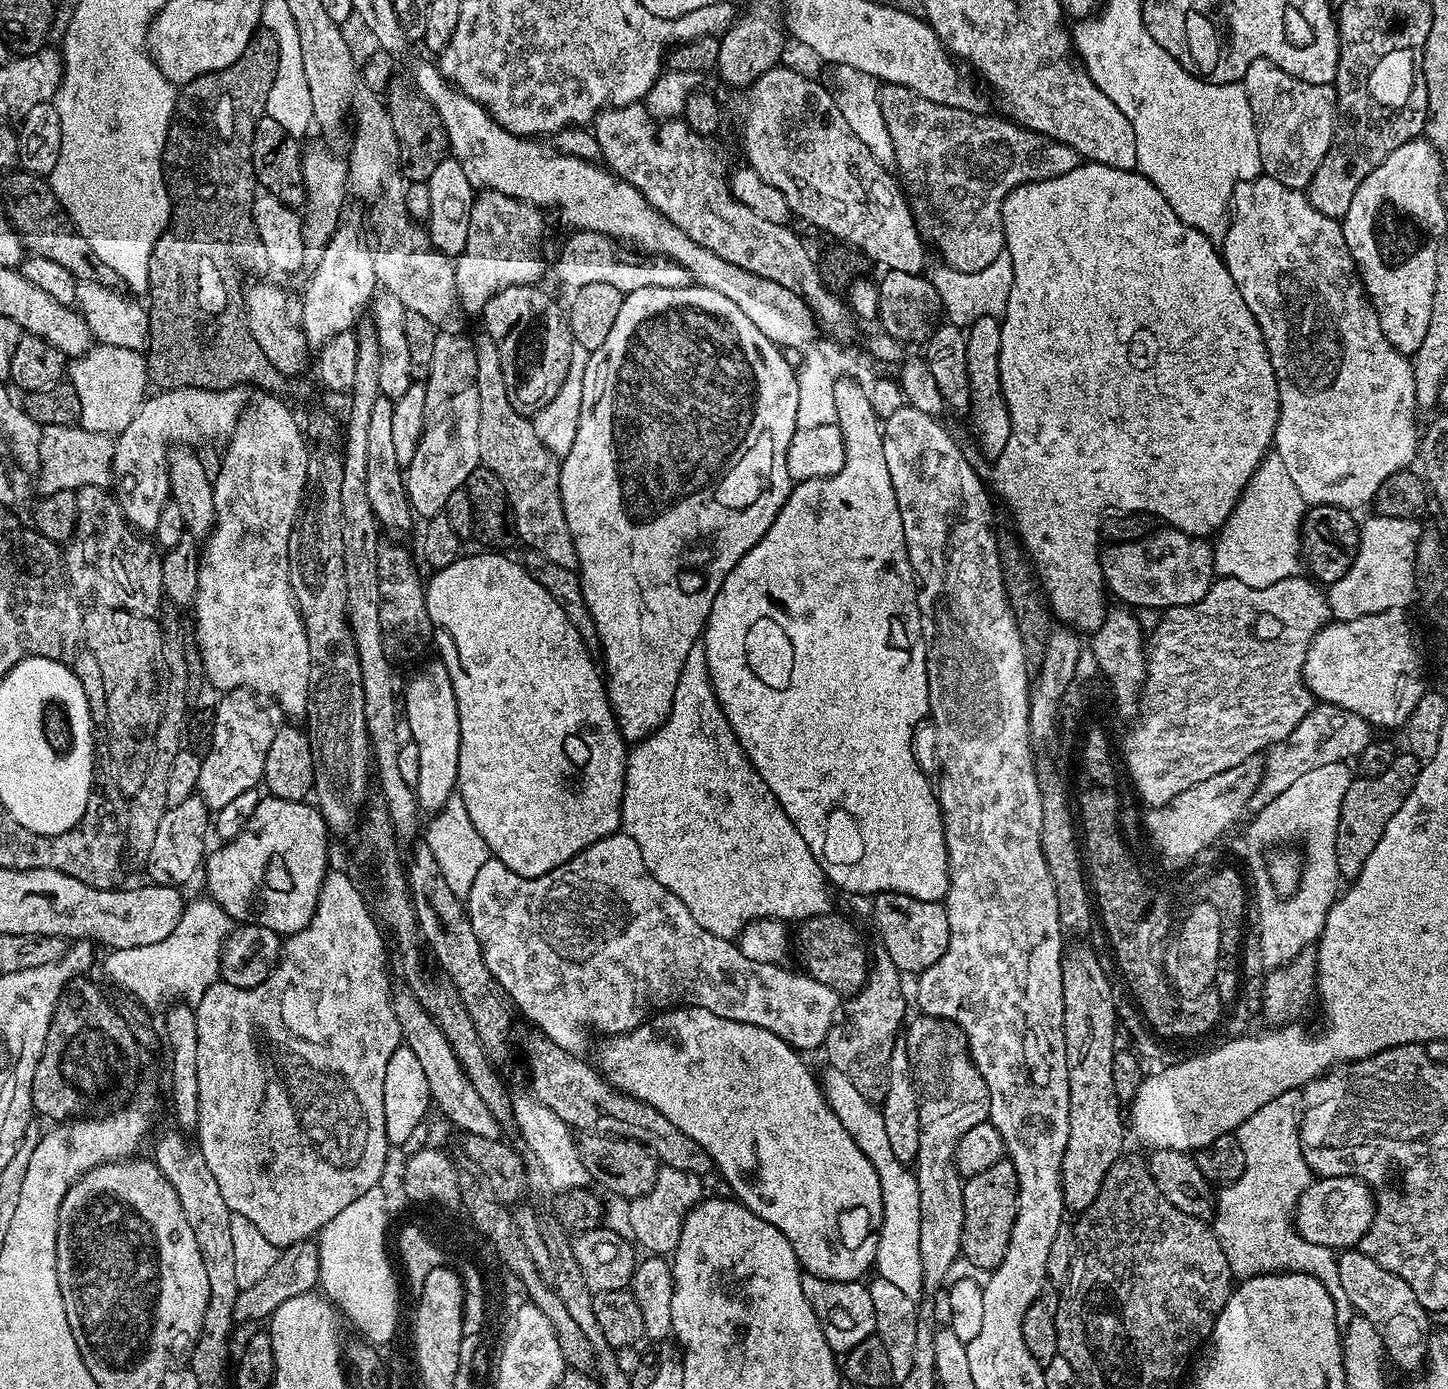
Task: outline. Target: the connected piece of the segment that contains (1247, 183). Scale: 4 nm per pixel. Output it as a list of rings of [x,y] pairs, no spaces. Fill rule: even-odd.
[[[1263,174],[1255,180],[1243,180],[1234,186],[1228,229],[1222,241],[1224,265],[1230,270],[1230,278],[1234,278],[1234,286],[1246,298],[1246,306],[1250,306],[1250,314],[1258,322],[1262,330],[1262,338],[1266,342],[1268,357],[1272,368],[1276,371],[1278,386],[1278,402],[1280,417],[1276,423],[1276,438],[1274,450],[1282,458],[1286,466],[1286,474],[1290,474],[1294,486],[1298,486],[1298,494],[1302,494],[1305,505],[1329,504],[1349,510],[1357,510],[1363,504],[1371,505],[1376,499],[1378,486],[1390,478],[1390,474],[1405,471],[1408,464],[1418,456],[1418,428],[1416,432],[1416,395],[1414,394],[1414,370],[1412,361],[1407,355],[1394,346],[1382,334],[1376,307],[1372,305],[1364,291],[1364,283],[1360,281],[1360,271],[1356,268],[1354,258],[1350,254],[1350,246],[1346,246],[1344,225],[1340,220],[1330,218],[1310,206],[1307,195],[1301,189],[1282,186],[1282,182],[1274,182],[1274,178]]]

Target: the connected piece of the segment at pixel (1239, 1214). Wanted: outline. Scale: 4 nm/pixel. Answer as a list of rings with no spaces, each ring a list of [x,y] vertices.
[[[1299,1091],[1284,1092],[1278,1098],[1266,1102],[1262,1110],[1254,1110],[1246,1122],[1236,1129],[1234,1135],[1240,1139],[1242,1154],[1246,1154],[1246,1170],[1238,1179],[1219,1189],[1214,1200],[1214,1219],[1210,1227],[1215,1232],[1222,1246],[1222,1254],[1226,1254],[1226,1262],[1230,1262],[1233,1277],[1247,1278],[1281,1272],[1301,1272],[1310,1274],[1326,1286],[1336,1311],[1336,1325],[1342,1330],[1350,1326],[1354,1309],[1350,1298],[1346,1298],[1346,1290],[1342,1290],[1342,1282],[1338,1279],[1338,1256],[1333,1249],[1318,1246],[1314,1242],[1306,1242],[1296,1232],[1294,1209],[1300,1196],[1310,1183],[1310,1173],[1306,1166],[1306,1158],[1300,1145],[1300,1121],[1302,1119],[1302,1096]]]

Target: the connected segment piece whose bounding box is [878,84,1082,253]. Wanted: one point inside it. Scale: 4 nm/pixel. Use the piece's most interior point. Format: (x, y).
(951, 160)

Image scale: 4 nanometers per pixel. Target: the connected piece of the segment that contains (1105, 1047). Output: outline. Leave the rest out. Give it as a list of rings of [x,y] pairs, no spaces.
[[[1069,943],[1063,957],[1062,998],[1066,1070],[1070,1078],[1070,1138],[1066,1138],[1066,1154],[1062,1154],[1062,1198],[1069,1213],[1079,1214],[1088,1209],[1094,1198],[1098,1198],[1106,1170],[1110,1170],[1112,1163],[1125,1151],[1126,1120],[1113,1083],[1113,1061],[1118,1049],[1114,994],[1111,993],[1113,981],[1108,980],[1095,950],[1088,944]]]

